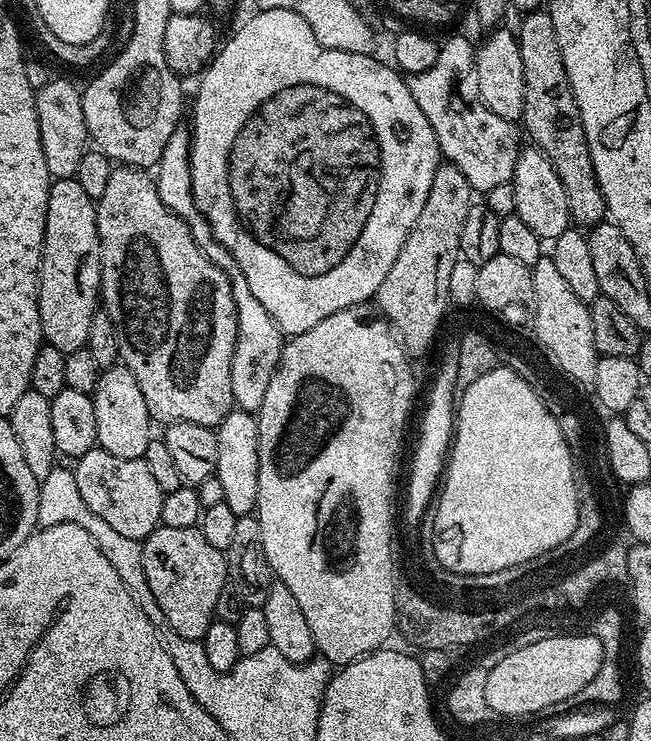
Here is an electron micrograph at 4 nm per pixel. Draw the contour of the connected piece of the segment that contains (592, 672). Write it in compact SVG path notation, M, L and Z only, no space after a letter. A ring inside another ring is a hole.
M549 634L541 641L515 650L487 669L486 700L497 717L532 716L535 712L544 714L560 706L555 704L560 704L589 687L604 662L602 643L591 634L556 635Z

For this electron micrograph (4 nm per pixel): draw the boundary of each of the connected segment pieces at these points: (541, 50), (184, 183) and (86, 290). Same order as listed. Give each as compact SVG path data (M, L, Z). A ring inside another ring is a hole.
M537 10L523 13L521 20L521 32L515 38L518 54L522 54L523 131L527 139L529 136L532 139L529 141L544 151L546 158L550 158L550 166L558 170L558 178L562 178L562 187L566 190L566 206L570 206L572 224L599 224L605 219L608 207L594 174L594 162L590 158L590 146L586 142L578 102L574 98L574 90L570 90L570 78L566 78L562 50L554 34L554 18L546 10Z
M184 126L178 127L174 134L170 134L170 142L166 142L160 161L154 165L158 198L162 198L166 207L178 214L182 222L186 222L198 250L202 250L202 254L206 254L206 258L210 258L210 262L214 262L214 266L218 266L218 270L222 270L230 282L236 307L236 345L230 362L232 402L237 409L255 414L260 411L262 398L266 398L266 386L270 386L270 378L274 378L274 370L278 366L278 358L284 349L286 337L274 322L274 318L270 318L266 306L262 306L262 302L254 298L254 290L250 290L246 274L242 274L238 262L234 262L234 254L230 254L230 250L226 250L226 246L222 246L222 242L214 238L212 228L206 222L202 210L198 210L190 182L191 156L191 131Z
M75 178L53 180L48 191L44 249L40 252L38 310L44 340L60 354L76 354L87 345L100 294L100 239L96 225L96 201L78 186Z

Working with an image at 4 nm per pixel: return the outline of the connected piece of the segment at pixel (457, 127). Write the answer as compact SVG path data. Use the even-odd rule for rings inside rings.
M452 36L448 41L440 44L440 57L430 70L422 70L422 74L408 76L406 80L414 102L418 102L418 110L426 114L426 122L434 130L434 138L440 147L441 157L447 163L458 166L466 182L470 182L473 193L487 194L494 190L494 186L511 184L514 166L520 157L522 147L522 132L513 121L498 118L498 114L491 112L482 102L478 94L478 70L476 69L476 48L464 36Z

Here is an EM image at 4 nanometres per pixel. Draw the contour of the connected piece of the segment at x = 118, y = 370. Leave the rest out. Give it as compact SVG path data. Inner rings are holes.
M117 362L101 371L98 386L90 395L94 402L97 445L116 458L144 459L148 444L154 440L154 421L146 410L146 398L142 398L138 378L134 378L134 374L124 363Z

